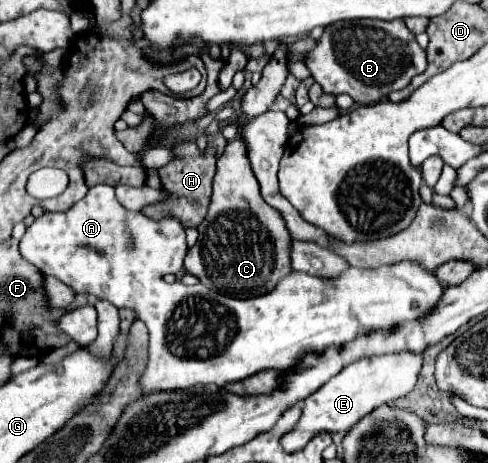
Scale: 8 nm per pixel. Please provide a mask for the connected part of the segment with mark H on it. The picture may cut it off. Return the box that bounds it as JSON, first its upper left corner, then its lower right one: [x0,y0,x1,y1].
[142,140,216,228]

